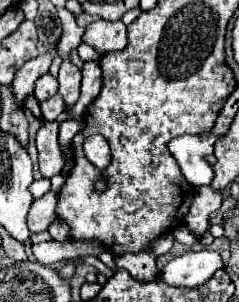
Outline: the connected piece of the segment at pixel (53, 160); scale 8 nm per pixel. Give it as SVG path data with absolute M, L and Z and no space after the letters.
M44 122L36 134L36 148L40 158L40 172L44 178L60 174L64 166L64 156L58 144L58 122Z

